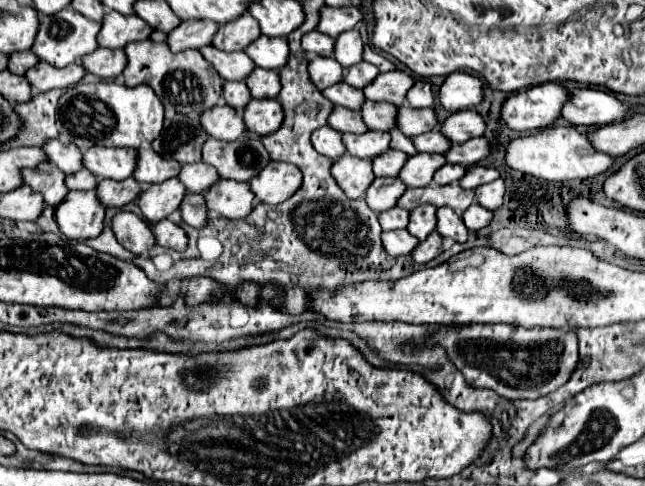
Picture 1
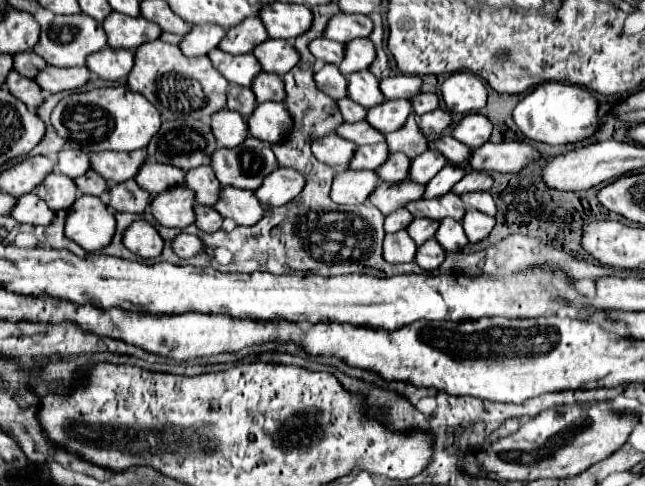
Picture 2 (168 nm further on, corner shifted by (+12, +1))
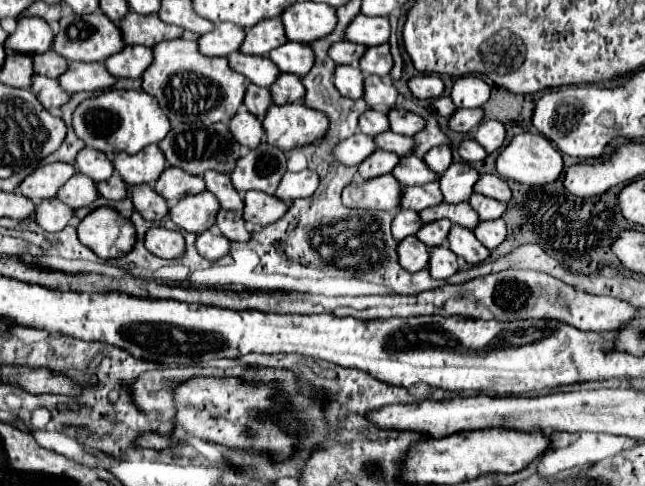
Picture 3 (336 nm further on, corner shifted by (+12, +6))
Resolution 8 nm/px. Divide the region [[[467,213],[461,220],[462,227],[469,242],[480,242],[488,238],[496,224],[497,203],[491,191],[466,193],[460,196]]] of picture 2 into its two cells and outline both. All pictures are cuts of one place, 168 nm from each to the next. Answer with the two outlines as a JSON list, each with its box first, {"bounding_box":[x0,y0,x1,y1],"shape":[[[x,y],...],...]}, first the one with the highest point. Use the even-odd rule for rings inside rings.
[{"bounding_box":[460,191,497,217],"shape":[[[491,191],[480,193],[466,193],[460,196],[467,209],[476,210],[488,216],[495,217],[497,214],[497,203],[493,198]]]},{"bounding_box":[461,209,496,242],"shape":[[[467,209],[467,213],[461,220],[462,227],[468,237],[469,242],[480,242],[488,238],[496,224],[496,217],[480,213],[476,210]]]}]

